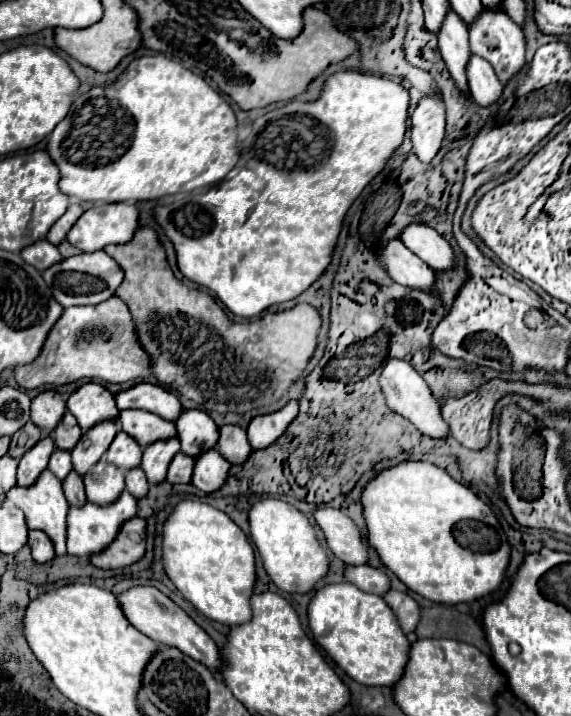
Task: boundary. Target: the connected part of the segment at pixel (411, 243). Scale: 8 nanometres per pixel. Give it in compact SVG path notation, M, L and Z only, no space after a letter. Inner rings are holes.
M410 224L406 232L402 232L400 240L408 250L412 250L418 258L422 258L436 272L448 272L454 268L454 252L450 244L430 226L426 224Z

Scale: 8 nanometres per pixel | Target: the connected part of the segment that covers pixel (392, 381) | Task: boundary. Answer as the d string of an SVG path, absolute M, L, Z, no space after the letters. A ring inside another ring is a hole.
M388 360L384 366L382 366L382 376L380 376L380 386L386 394L386 402L388 406L402 414L404 418L408 418L424 436L430 436L430 438L436 438L436 440L444 440L450 436L450 426L446 424L446 420L442 418L442 412L440 412L440 404L438 400L432 396L428 384L418 376L418 372L404 360Z

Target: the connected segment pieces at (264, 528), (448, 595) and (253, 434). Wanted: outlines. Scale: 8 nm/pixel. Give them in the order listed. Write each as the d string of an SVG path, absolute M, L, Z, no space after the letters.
M264 498L252 506L252 510L248 512L248 520L252 542L262 556L266 572L280 590L308 594L326 576L330 558L324 536L316 522L304 516L298 508L284 500Z
M412 460L400 462L400 464L396 464L394 468L388 468L388 470L380 472L380 476L366 486L366 490L364 490L364 494L362 494L362 506L364 506L364 518L366 518L366 524L368 524L368 542L370 542L370 546L376 548L380 560L382 560L410 590L418 592L420 596L424 596L424 598L428 598L428 600L434 600L434 602L440 602L440 604L474 602L474 600L478 600L478 598L484 598L484 596L488 596L488 594L496 592L496 590L500 588L500 584L504 582L504 574L506 574L508 564L510 564L510 544L508 544L508 542L504 542L496 552L472 552L472 550L462 548L462 546L454 540L454 536L452 536L452 530L454 530L454 526L456 526L460 520L494 516L492 508L490 508L488 504L484 504L468 486L464 486L464 484L456 482L454 478L450 478L442 468L438 468L438 466L434 466L434 464L428 464L428 462L412 462Z
M288 402L282 410L266 416L258 416L248 426L248 442L252 450L264 450L272 446L298 416L298 404Z

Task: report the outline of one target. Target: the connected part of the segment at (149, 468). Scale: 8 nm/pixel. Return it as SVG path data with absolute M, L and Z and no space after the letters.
M178 438L162 440L158 444L150 444L150 448L144 448L144 458L140 468L146 472L150 484L162 484L166 480L168 464L178 452L180 452Z

